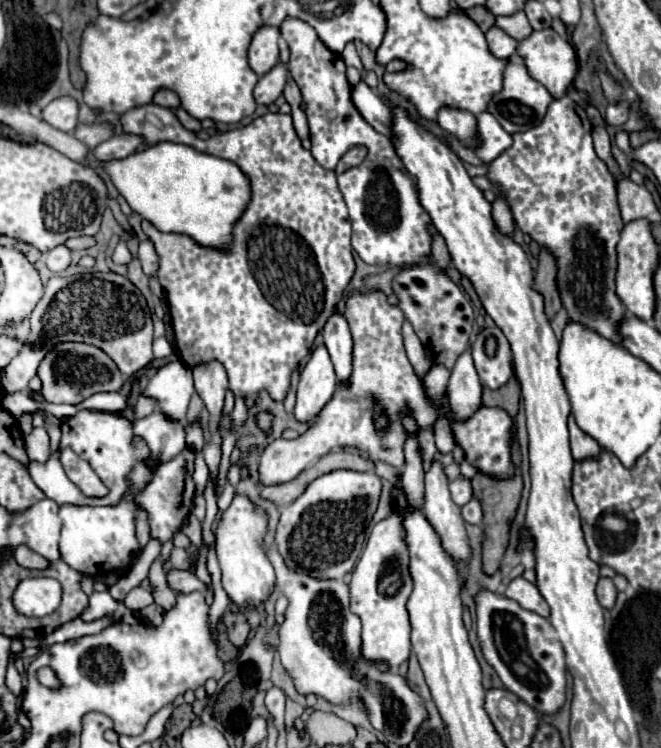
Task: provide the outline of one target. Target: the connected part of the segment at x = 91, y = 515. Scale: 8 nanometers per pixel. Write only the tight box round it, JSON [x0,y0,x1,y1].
[61,500,139,576]

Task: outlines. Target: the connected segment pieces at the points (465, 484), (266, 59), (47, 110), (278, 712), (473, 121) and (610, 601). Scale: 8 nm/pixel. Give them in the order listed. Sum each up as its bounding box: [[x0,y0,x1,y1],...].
[[449,474,473,506],[249,26,279,76],[41,96,77,132],[265,686,285,732],[437,106,477,148],[597,578,617,610]]

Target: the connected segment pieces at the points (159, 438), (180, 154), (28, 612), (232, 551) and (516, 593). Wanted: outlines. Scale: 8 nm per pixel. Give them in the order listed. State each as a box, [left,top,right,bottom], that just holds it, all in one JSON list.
[[133,410,187,462],[101,142,251,248],[13,578,61,616],[215,496,275,610],[505,576,549,618]]

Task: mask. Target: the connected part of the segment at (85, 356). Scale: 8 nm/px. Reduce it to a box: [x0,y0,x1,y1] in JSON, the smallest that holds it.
[37,342,123,404]

